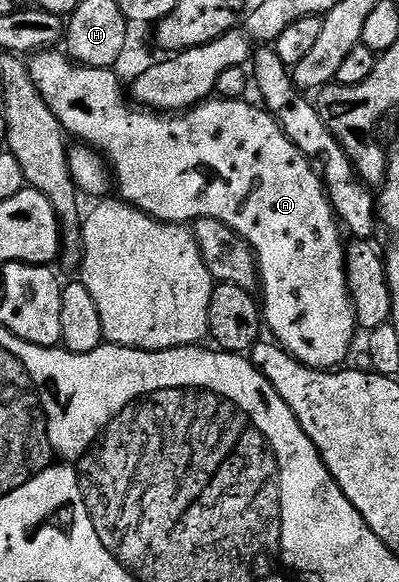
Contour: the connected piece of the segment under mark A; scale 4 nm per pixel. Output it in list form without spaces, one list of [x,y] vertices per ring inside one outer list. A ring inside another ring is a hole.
[[[45,49],[43,53],[31,54],[27,64],[34,87],[38,89],[42,99],[50,107],[50,111],[54,111],[54,115],[62,123],[65,134],[71,135],[73,138],[76,136],[77,142],[95,149],[108,162],[111,176],[114,178],[115,192],[120,192],[117,193],[119,200],[123,201],[125,205],[133,205],[135,209],[141,209],[143,213],[149,213],[155,221],[195,223],[200,217],[209,217],[226,223],[226,227],[235,231],[254,251],[256,266],[260,272],[258,293],[262,298],[262,321],[267,332],[269,329],[273,333],[269,334],[274,338],[276,344],[282,346],[292,356],[297,357],[303,365],[309,365],[312,369],[332,371],[347,362],[344,360],[347,359],[348,352],[352,349],[352,340],[355,339],[356,333],[358,334],[358,326],[356,309],[352,306],[352,296],[348,290],[348,273],[344,269],[346,241],[340,238],[342,229],[338,224],[336,212],[333,211],[332,205],[328,201],[328,191],[324,187],[317,166],[309,161],[306,155],[302,155],[302,151],[298,151],[298,147],[294,147],[292,140],[282,131],[280,124],[267,109],[259,104],[251,105],[248,99],[238,101],[209,99],[200,102],[193,109],[184,110],[183,113],[161,115],[151,109],[133,107],[126,96],[125,86],[124,89],[120,86],[120,81],[115,77],[115,72],[112,69],[88,69],[85,65],[77,65],[71,57],[56,49]]]

